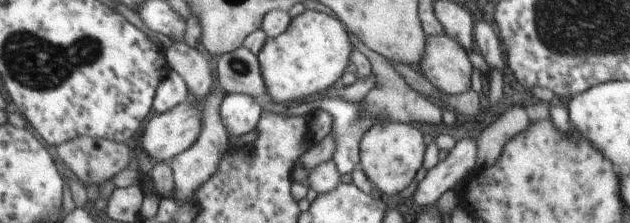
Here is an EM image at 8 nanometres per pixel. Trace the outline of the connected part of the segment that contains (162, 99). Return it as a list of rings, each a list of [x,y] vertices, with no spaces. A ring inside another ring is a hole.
[[[168,69],[164,75],[153,99],[153,109],[159,113],[164,113],[173,109],[177,105],[187,102],[189,89],[179,73]]]

